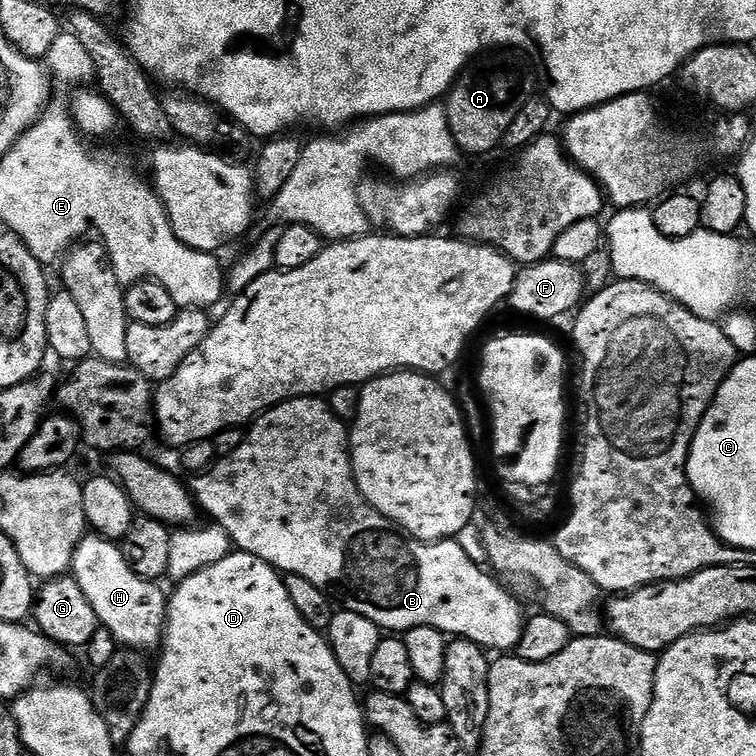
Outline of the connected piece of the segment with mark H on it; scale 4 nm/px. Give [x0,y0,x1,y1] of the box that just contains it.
[70,534,168,650]

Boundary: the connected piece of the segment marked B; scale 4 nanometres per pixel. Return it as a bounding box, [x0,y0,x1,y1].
[190,396,526,654]

